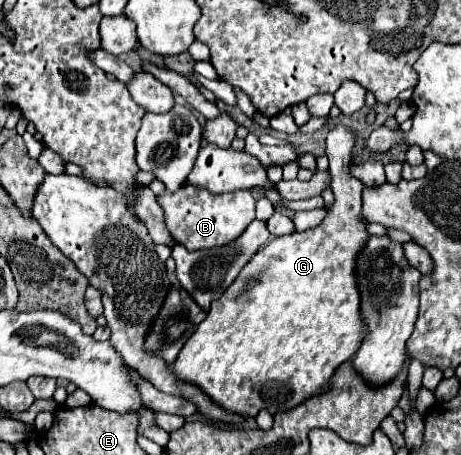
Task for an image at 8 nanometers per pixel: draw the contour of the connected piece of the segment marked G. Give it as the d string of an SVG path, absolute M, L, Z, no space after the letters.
M342 124L332 126L330 132L328 132L328 136L326 136L326 156L330 160L330 174L334 174L334 182L330 186L332 186L336 202L334 202L332 210L328 212L328 216L324 218L324 222L320 226L312 228L312 230L306 230L306 232L292 232L288 236L274 238L264 248L260 248L252 256L252 260L244 266L244 270L238 274L238 278L232 282L232 286L218 300L214 300L214 304L210 306L210 312L208 312L206 320L186 340L186 344L182 346L176 362L172 364L172 372L174 372L174 376L178 376L178 380L184 380L184 382L190 382L190 384L198 386L220 408L226 408L228 412L242 414L242 416L252 416L254 418L260 410L268 410L270 414L290 410L290 408L298 406L298 402L310 398L312 394L318 394L318 392L326 390L326 386L328 386L334 370L342 362L350 360L354 356L354 352L358 350L358 290L354 288L354 252L358 252L358 248L362 248L362 244L366 242L368 234L364 230L364 224L360 222L362 220L362 188L364 188L364 184L358 178L350 176L350 168L346 168L346 164L350 162L356 138L358 138L358 132L352 130L352 128L348 128L348 126L342 126Z

